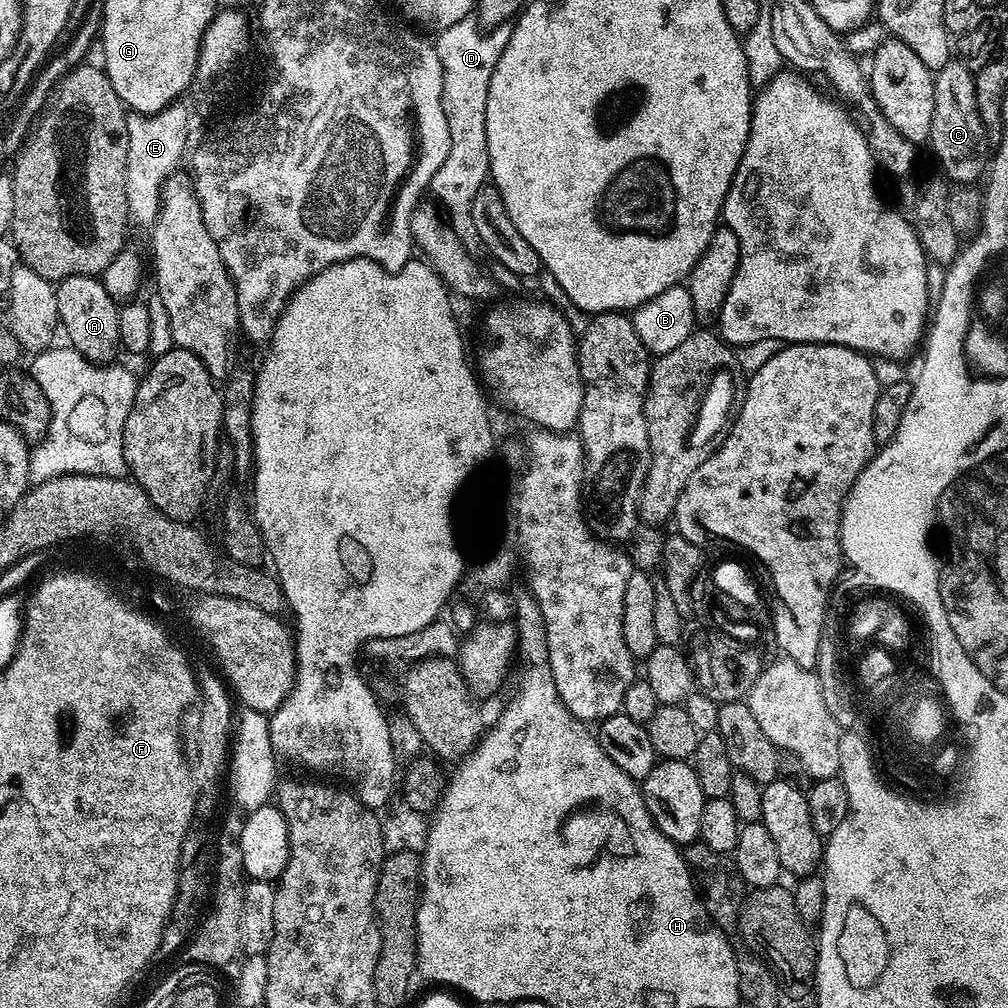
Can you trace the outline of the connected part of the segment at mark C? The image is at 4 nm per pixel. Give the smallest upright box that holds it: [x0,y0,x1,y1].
[927,62,990,185]

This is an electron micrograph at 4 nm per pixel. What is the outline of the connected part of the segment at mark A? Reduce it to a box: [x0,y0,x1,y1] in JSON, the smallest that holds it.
[55,276,120,365]

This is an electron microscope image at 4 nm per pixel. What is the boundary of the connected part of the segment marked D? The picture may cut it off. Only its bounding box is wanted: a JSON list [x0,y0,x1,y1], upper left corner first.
[430,16,512,246]

